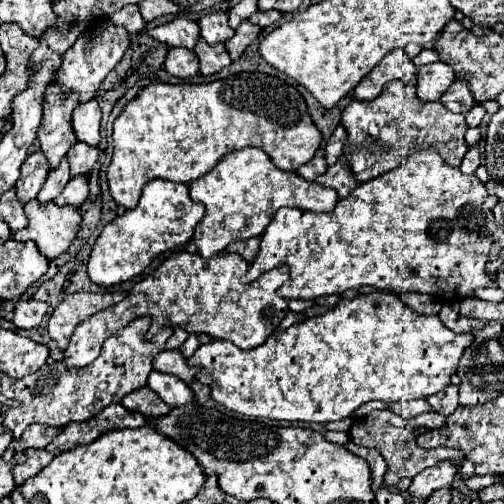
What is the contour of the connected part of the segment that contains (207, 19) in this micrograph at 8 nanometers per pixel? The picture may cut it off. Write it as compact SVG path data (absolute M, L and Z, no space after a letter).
M213 11L207 13L205 17L199 19L199 27L201 27L201 37L209 43L209 45L217 45L217 43L225 43L227 39L231 39L235 35L235 31L229 27L227 23L227 13L225 11Z

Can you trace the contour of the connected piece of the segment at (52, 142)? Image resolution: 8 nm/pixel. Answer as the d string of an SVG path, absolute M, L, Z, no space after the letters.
M51 83L43 99L43 123L37 131L37 139L45 157L51 163L51 169L67 155L71 145L77 143L77 137L71 127L71 115L79 105L79 95L75 91L61 91L57 83Z

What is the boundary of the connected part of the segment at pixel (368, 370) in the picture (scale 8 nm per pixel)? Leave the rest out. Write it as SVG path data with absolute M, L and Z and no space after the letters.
M369 293L369 295L357 295L355 299L343 299L335 309L331 309L325 315L319 317L309 317L301 323L291 325L285 331L273 333L263 345L251 349L251 351L243 351L239 347L235 347L231 341L213 341L207 343L203 347L199 347L199 351L195 351L195 355L191 355L187 359L187 363L191 367L197 367L197 381L205 383L211 387L211 399L215 399L217 403L221 403L223 407L237 411L241 415L249 415L249 417L267 417L267 419L275 419L275 421L303 421L303 423L329 423L329 421L339 421L345 419L349 415L353 415L355 409L359 409L363 403L379 399L379 401L387 401L387 403L395 403L395 401L411 401L411 399L425 399L433 393L439 393L443 387L449 385L451 375L457 371L459 359L463 355L463 351L471 345L471 333L463 333L457 335L453 331L449 331L441 319L437 315L419 315L413 309L405 307L401 303L401 297L391 295L391 293Z

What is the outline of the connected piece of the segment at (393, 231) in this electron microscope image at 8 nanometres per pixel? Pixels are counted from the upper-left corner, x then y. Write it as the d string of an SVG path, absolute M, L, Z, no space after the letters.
M435 149L415 151L409 161L395 171L357 185L357 189L351 191L347 199L341 199L331 213L279 209L261 237L259 253L249 265L245 281L249 283L269 269L287 265L289 281L279 287L279 295L285 299L317 299L363 285L401 293L427 293L441 301L469 297L479 287L495 287L485 273L493 243L489 229L495 229L491 213L495 203L497 197L489 195L475 175L463 175L459 169L449 167Z

